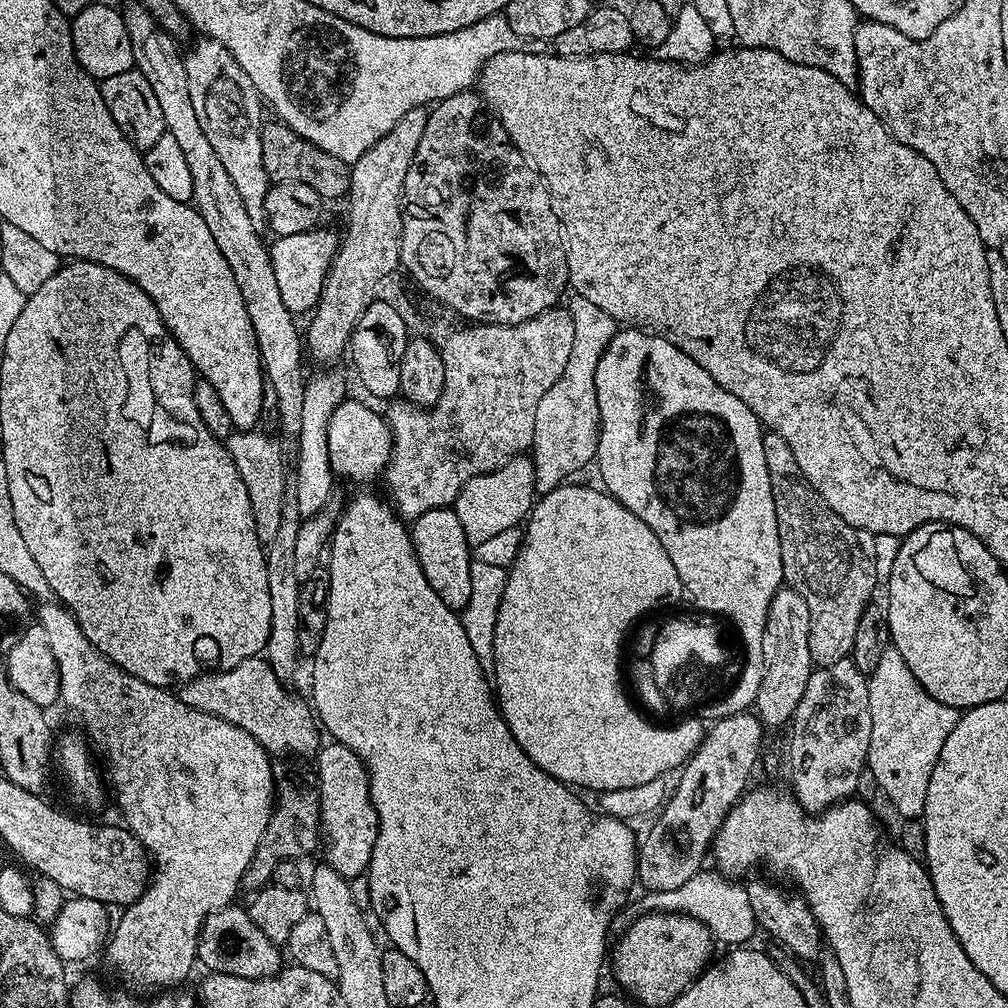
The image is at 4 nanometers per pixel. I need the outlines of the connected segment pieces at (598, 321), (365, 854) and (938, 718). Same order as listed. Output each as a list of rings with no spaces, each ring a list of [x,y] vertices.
[[[573,295],[572,301],[566,304],[570,318],[574,318],[574,347],[570,350],[570,362],[566,362],[566,370],[542,394],[542,402],[538,402],[538,414],[534,414],[534,438],[530,449],[530,459],[536,471],[536,491],[543,494],[560,487],[575,472],[583,470],[587,464],[591,465],[596,458],[598,442],[600,441],[600,415],[598,414],[598,398],[596,397],[596,387],[594,386],[594,374],[598,370],[598,362],[606,350],[608,343],[615,338],[618,325],[606,310],[594,306],[590,298],[582,298]]]
[[[328,742],[321,747],[314,757],[316,768],[320,771],[320,784],[318,791],[320,794],[320,831],[322,833],[322,852],[326,855],[326,863],[338,874],[349,878],[355,876],[363,877],[368,870],[368,863],[374,854],[374,842],[378,842],[378,810],[374,810],[374,802],[370,794],[370,782],[368,781],[368,771],[364,765],[364,760],[354,754],[346,746],[335,742]]]
[[[889,647],[882,653],[882,659],[878,662],[878,667],[870,673],[868,678],[868,693],[870,694],[870,750],[868,751],[867,767],[877,778],[877,786],[886,794],[886,798],[890,798],[890,802],[894,802],[894,806],[898,810],[898,814],[902,814],[905,821],[919,821],[926,810],[926,789],[930,786],[930,774],[934,774],[934,766],[938,762],[938,754],[942,754],[942,745],[946,742],[946,738],[950,734],[950,730],[954,730],[954,726],[958,726],[961,713],[957,709],[946,706],[942,702],[938,702],[938,698],[934,698],[930,694],[926,694],[926,690],[918,682],[918,678],[914,678],[914,674],[906,666],[906,658],[902,658],[902,654],[898,654],[898,650]]]

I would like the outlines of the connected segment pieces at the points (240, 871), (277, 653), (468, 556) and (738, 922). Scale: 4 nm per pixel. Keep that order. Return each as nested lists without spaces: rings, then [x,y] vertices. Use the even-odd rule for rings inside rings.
[[[44,602],[39,605],[40,616],[38,623],[46,634],[46,642],[50,644],[50,654],[54,654],[56,671],[60,673],[59,699],[64,699],[64,704],[80,719],[83,735],[90,741],[93,749],[101,748],[104,751],[104,760],[108,763],[108,776],[112,779],[112,784],[116,787],[116,804],[120,807],[120,812],[124,815],[123,823],[129,832],[140,840],[140,845],[154,857],[155,868],[151,873],[148,887],[144,893],[123,909],[120,921],[115,921],[110,932],[110,939],[106,944],[108,952],[108,964],[129,984],[132,988],[156,988],[168,990],[173,986],[178,986],[182,980],[186,979],[192,972],[192,967],[197,967],[198,942],[200,941],[200,931],[204,925],[204,920],[210,914],[218,910],[229,907],[236,896],[236,891],[241,891],[244,883],[244,871],[250,866],[254,854],[258,850],[258,842],[262,834],[266,834],[266,826],[272,817],[272,809],[276,799],[276,782],[272,779],[273,761],[270,762],[269,753],[265,752],[263,746],[256,741],[253,736],[246,734],[237,724],[226,722],[214,714],[206,714],[202,710],[194,710],[194,706],[186,706],[175,691],[150,686],[150,682],[142,682],[142,678],[134,678],[134,674],[126,674],[114,662],[106,659],[99,650],[82,634],[78,622],[67,608],[56,602]]]
[[[295,498],[285,500],[282,506],[282,523],[274,542],[266,545],[268,565],[266,582],[270,582],[270,638],[266,649],[268,665],[274,670],[279,680],[291,681],[296,672],[296,663],[302,660],[298,646],[298,598],[301,580],[294,574],[294,542],[298,538],[301,514]]]
[[[455,507],[426,510],[419,519],[411,521],[410,531],[412,545],[416,551],[418,562],[422,566],[422,574],[426,574],[426,582],[434,586],[434,594],[438,594],[446,606],[459,610],[470,602],[470,566],[473,561],[473,549],[470,547],[462,522],[458,522]]]
[[[701,870],[694,873],[690,882],[678,886],[678,890],[653,892],[645,895],[644,908],[648,910],[663,910],[679,912],[701,920],[712,931],[713,937],[727,946],[744,946],[749,943],[752,935],[758,932],[756,915],[750,910],[750,898],[747,887],[743,883],[733,882],[727,875],[719,871]],[[732,883],[732,884],[731,884]]]

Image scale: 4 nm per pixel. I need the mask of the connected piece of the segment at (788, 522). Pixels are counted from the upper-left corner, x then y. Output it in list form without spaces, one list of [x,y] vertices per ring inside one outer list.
[[[765,431],[762,454],[766,454],[766,474],[770,474],[770,490],[774,494],[784,584],[802,594],[806,606],[810,606],[810,658],[813,665],[825,668],[851,657],[858,618],[862,618],[865,608],[873,599],[872,591],[878,587],[874,570],[874,536],[866,530],[850,526],[850,522],[842,522],[842,518],[830,510],[828,503],[804,479],[802,470],[798,470],[794,450],[786,446],[786,438],[782,438],[782,434]]]

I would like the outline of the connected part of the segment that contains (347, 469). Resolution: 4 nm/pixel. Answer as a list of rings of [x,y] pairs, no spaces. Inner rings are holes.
[[[352,398],[344,399],[334,410],[330,418],[328,431],[328,445],[330,446],[330,466],[337,477],[344,480],[372,480],[381,475],[388,467],[388,460],[392,457],[392,430],[388,427],[387,419],[380,416],[368,404]]]

